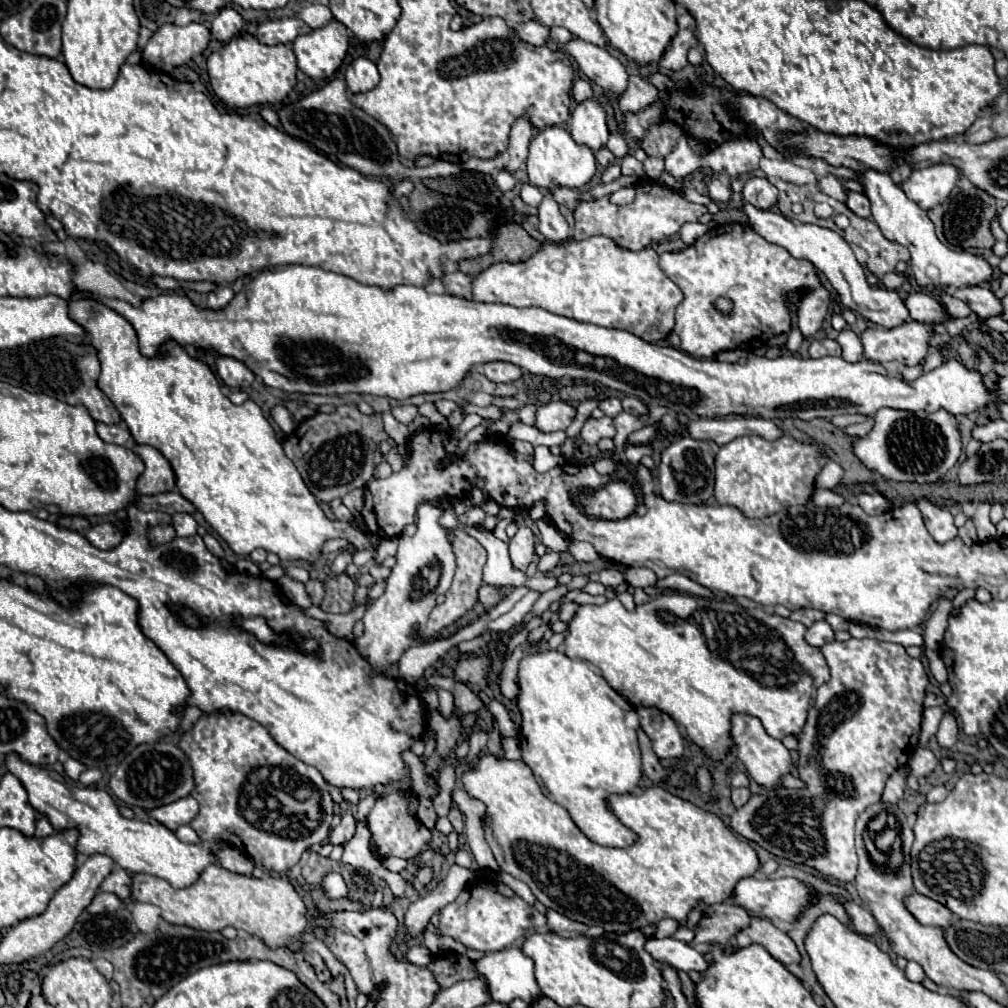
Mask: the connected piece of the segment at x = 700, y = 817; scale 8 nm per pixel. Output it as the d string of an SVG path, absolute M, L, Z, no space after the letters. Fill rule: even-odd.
M485 754L475 768L463 774L463 784L469 796L487 806L485 820L493 830L489 842L501 870L525 882L547 908L587 926L601 926L615 932L625 930L625 924L627 928L641 928L647 924L659 924L663 918L685 922L699 902L703 904L705 914L709 906L731 900L737 882L753 876L761 866L759 856L749 842L737 836L717 814L681 800L661 786L653 786L641 796L625 794L609 798L609 808L627 828L637 832L639 840L629 848L605 848L583 836L583 832L573 824L569 812L543 794L529 766L521 760L511 762Z

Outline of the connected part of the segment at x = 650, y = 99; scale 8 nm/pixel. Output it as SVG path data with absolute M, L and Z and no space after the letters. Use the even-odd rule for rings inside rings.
M641 76L629 78L629 90L619 96L619 106L627 112L641 112L659 102L659 90Z

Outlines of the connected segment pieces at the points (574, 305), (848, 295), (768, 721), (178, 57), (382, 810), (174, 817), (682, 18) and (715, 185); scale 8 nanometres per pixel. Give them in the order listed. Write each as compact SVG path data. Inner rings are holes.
M593 236L583 242L569 240L565 246L543 244L533 258L519 264L489 266L475 276L473 298L515 308L539 306L579 322L629 330L647 342L663 342L673 330L673 314L683 292L659 268L659 254L653 248L631 252L607 236Z
M743 202L743 206L739 210L749 218L749 226L759 236L763 236L767 242L787 248L795 258L809 260L817 270L821 270L827 276L827 280L831 282L831 286L839 292L839 298L845 304L845 308L861 314L863 318L867 318L883 328L895 328L909 318L909 310L905 308L905 304L897 292L883 290L883 288L871 288L867 284L863 266L857 264L849 244L837 232L817 226L817 224L801 224L797 220L789 220L783 214L773 212L773 210L759 210L759 208L751 206L749 202Z
M665 592L655 598L651 598L645 604L639 604L633 612L629 612L617 598L607 600L603 606L579 606L573 618L567 624L569 634L563 640L563 654L569 658L581 658L591 662L601 670L601 676L607 680L607 684L623 696L631 706L635 708L657 708L665 714L669 714L677 724L681 724L689 736L691 742L695 742L707 758L713 762L723 762L727 754L735 748L735 740L731 738L731 718L733 714L745 714L745 716L755 716L761 720L765 732L771 738L783 740L785 736L799 736L805 722L807 722L807 712L811 706L811 684L815 682L813 670L825 670L825 658L819 648L809 646L803 638L805 626L801 622L793 622L791 618L781 618L775 614L767 614L763 608L743 608L731 598L703 598L703 596L693 596L693 594L681 594L681 592Z
M165 24L157 30L141 52L147 68L171 74L173 68L185 66L209 46L209 30L203 24L173 26Z
M401 790L385 796L385 798L379 798L375 802L375 806L371 808L371 814L367 818L367 826L369 826L369 832L371 832L371 838L377 846L377 852L385 858L385 856L399 856L403 860L409 860L409 858L415 858L423 844L427 844L431 840L431 830L427 830L425 826L419 828L419 820L415 816L411 816L407 812L407 802L405 802L405 794Z
M189 796L189 798L181 798L169 806L161 806L157 810L149 812L157 822L161 822L163 826L167 826L169 830L177 830L183 824L191 824L191 820L199 814L199 802Z
M679 6L679 32L677 36L671 40L665 56L661 58L659 66L671 70L671 72L679 72L683 70L689 62L687 62L687 54L691 48L697 48L699 40L695 38L695 18L683 8Z
M713 178L711 184L707 186L707 190L709 190L709 198L711 198L713 202L723 202L723 204L727 204L727 202L733 200L731 186L723 184L719 178Z

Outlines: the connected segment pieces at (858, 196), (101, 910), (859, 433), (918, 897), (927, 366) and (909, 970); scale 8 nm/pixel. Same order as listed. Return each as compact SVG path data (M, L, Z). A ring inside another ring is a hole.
M847 192L845 204L847 204L847 208L849 208L851 212L855 212L855 214L861 216L861 218L869 218L869 216L871 216L871 214L869 214L869 200L867 200L865 194L861 194L861 192Z
M97 892L97 896L93 898L91 906L89 906L89 912L91 914L107 914L107 912L115 912L123 906L121 898L115 896L115 894L109 894L109 892Z
M869 416L865 422L861 422L861 424L853 424L853 426L847 426L845 428L845 432L849 434L849 436L857 436L857 438L863 438L863 436L867 436L869 432L871 432L871 428L873 428L873 418Z
M913 892L905 898L905 908L913 914L915 920L919 920L925 926L945 928L945 926L949 926L951 918L953 918L953 914L945 906L941 906L939 902L931 900L923 894L917 894L917 892Z
M931 348L929 350L929 356L925 358L925 364L923 364L923 372L929 372L929 370L935 370L937 366L941 366L943 364L943 358L941 358L941 354L935 350L935 348Z
M909 962L907 968L905 968L905 974L911 982L923 982L923 978L925 978L925 972L917 962Z

